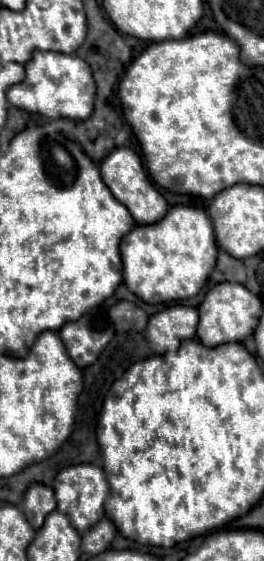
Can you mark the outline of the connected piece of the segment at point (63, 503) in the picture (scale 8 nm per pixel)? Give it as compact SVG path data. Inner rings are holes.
M80 463L80 465L62 469L54 479L54 493L56 493L56 503L58 503L56 509L68 515L68 519L80 533L90 529L98 519L104 517L104 499L108 495L108 481L104 477L102 467L98 465Z

